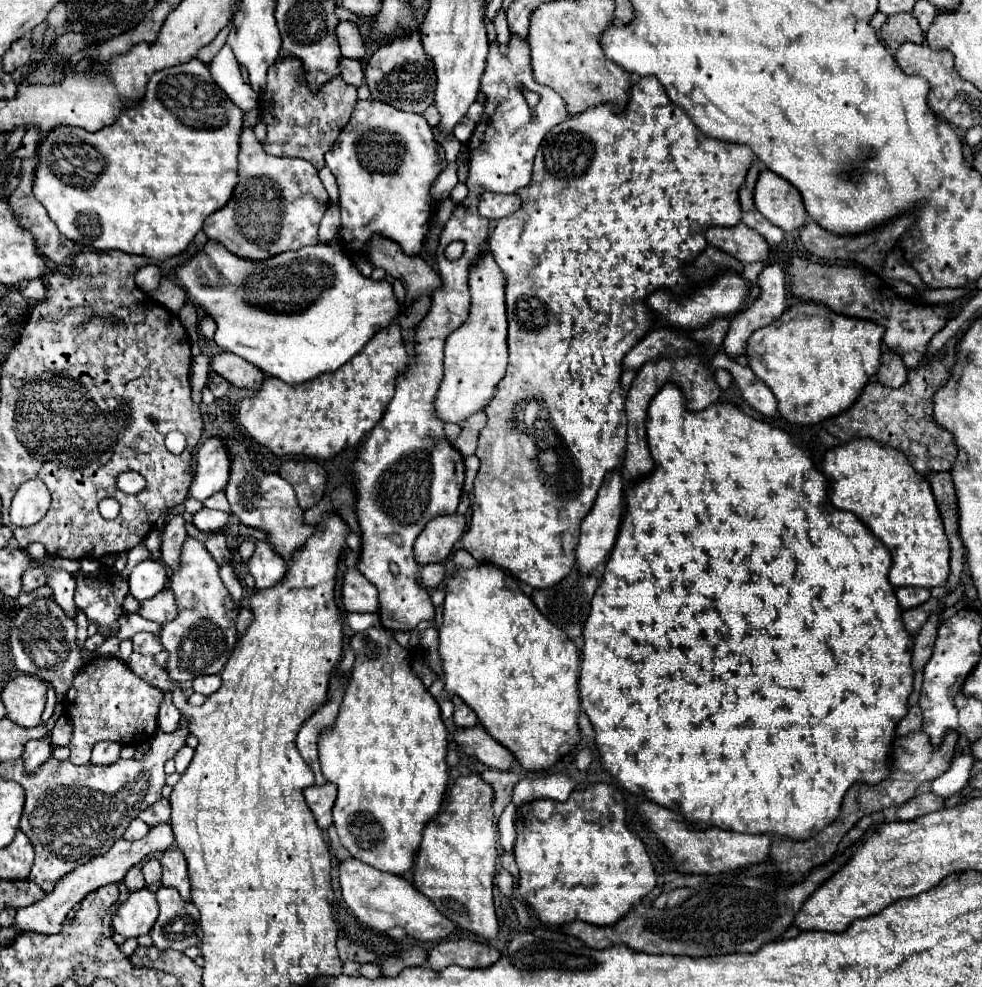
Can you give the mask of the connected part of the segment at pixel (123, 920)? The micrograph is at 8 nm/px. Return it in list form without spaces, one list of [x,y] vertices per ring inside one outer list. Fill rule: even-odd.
[[[147,888],[131,892],[127,902],[123,902],[117,908],[117,914],[113,916],[113,930],[125,938],[137,938],[141,934],[149,934],[153,928],[153,922],[159,916],[159,906],[155,900],[155,894],[151,894]]]

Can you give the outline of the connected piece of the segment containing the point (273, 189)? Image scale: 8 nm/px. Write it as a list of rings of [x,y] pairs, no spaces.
[[[244,127],[239,150],[239,182],[231,200],[205,220],[203,230],[233,254],[263,260],[279,252],[317,244],[319,222],[327,206],[327,190],[309,162],[265,154],[253,128]]]

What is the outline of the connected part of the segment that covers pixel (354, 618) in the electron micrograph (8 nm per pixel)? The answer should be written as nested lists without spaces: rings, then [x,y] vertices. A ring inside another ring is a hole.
[[[349,614],[347,616],[347,624],[349,624],[349,628],[353,632],[361,632],[361,630],[367,630],[371,626],[381,628],[379,614]]]

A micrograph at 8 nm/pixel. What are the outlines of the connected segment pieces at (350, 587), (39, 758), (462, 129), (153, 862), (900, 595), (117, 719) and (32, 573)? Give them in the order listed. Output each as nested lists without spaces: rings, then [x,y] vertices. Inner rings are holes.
[[[349,568],[343,582],[343,606],[349,612],[377,612],[377,588],[357,570]]]
[[[41,738],[41,740],[31,740],[25,744],[23,750],[23,764],[25,764],[25,774],[33,774],[37,770],[37,766],[41,762],[45,762],[51,756],[51,744],[49,738]]]
[[[465,117],[463,120],[457,124],[453,130],[453,136],[457,138],[460,142],[466,143],[471,137],[476,123],[471,121],[469,118]]]
[[[157,858],[145,860],[143,866],[141,866],[141,870],[143,870],[143,874],[145,874],[145,882],[147,882],[147,884],[155,884],[155,882],[161,880],[161,864],[159,864]]]
[[[897,588],[895,596],[899,600],[901,610],[909,610],[927,602],[931,598],[931,592],[927,588]]]
[[[103,656],[91,658],[75,676],[65,700],[65,714],[73,722],[69,760],[73,764],[87,764],[93,746],[101,740],[111,740],[131,746],[143,744],[157,730],[157,712],[161,700],[163,692],[143,682],[137,674],[129,670],[127,664]]]
[[[31,568],[31,570],[25,572],[25,576],[23,576],[23,592],[33,592],[43,584],[45,584],[45,574],[41,570]]]

